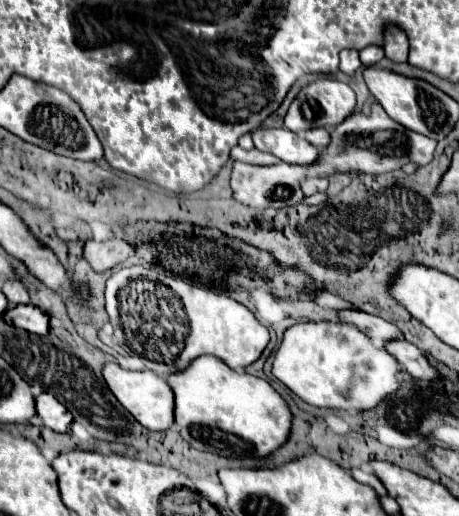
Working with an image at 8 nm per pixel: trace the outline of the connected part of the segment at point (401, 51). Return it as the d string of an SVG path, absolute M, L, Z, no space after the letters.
M388 24L388 28L384 30L384 50L386 56L396 60L396 62L404 62L408 58L408 36L404 30L400 30L394 24Z

